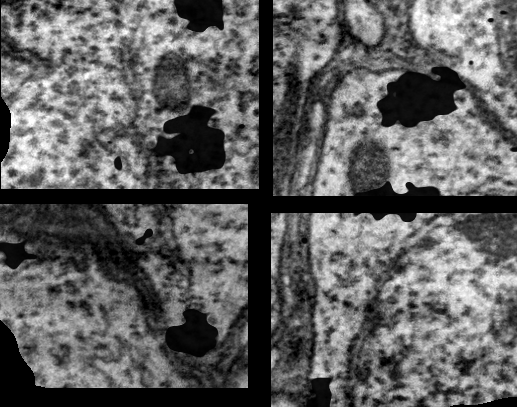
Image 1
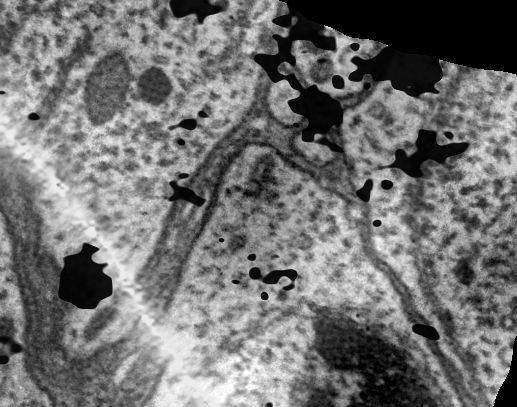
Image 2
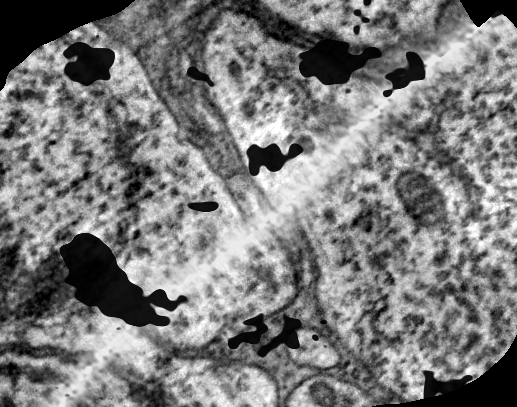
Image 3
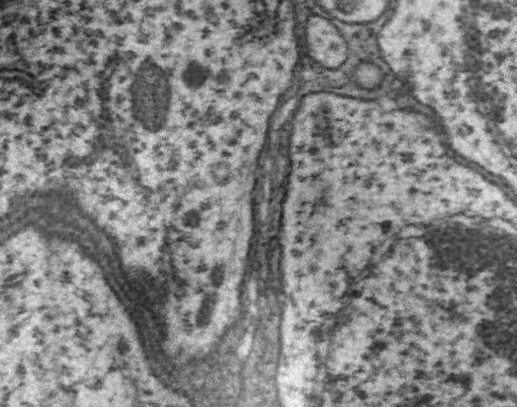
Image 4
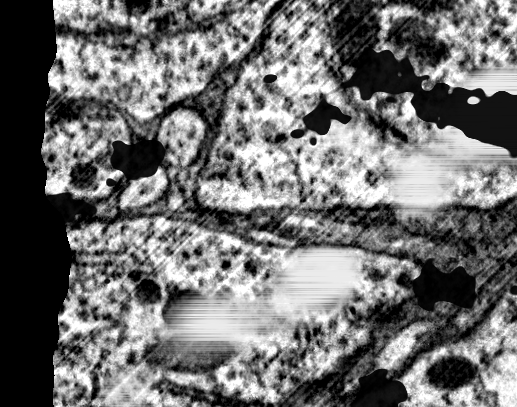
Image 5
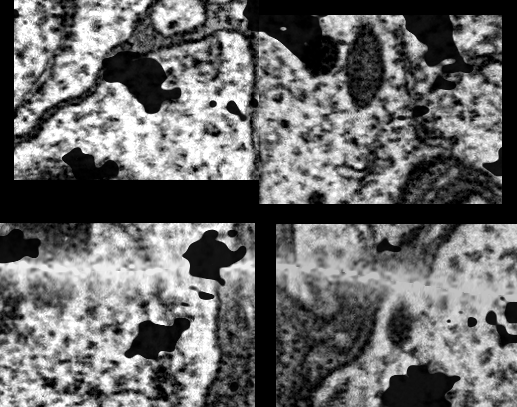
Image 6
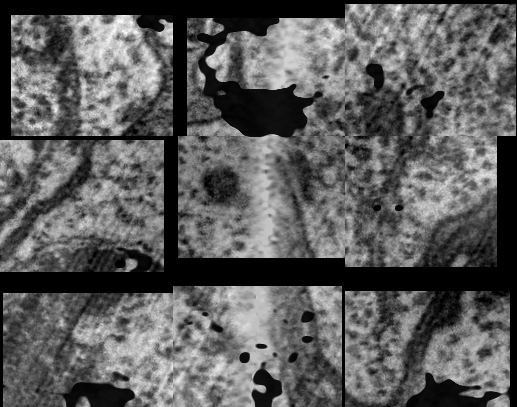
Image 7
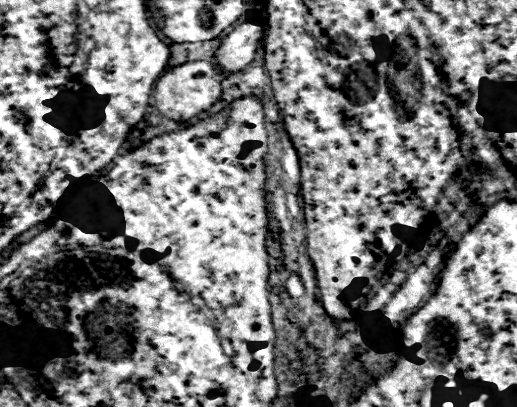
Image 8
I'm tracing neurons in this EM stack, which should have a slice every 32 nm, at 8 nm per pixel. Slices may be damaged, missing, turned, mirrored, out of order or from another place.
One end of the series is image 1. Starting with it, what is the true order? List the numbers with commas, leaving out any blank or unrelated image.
1, 7, 3, 4, 2, 6, 5, 8

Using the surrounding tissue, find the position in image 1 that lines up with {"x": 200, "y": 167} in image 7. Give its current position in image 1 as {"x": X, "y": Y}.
{"x": 385, "y": 148}

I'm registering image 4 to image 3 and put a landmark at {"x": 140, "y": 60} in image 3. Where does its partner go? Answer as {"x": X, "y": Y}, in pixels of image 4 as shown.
{"x": 273, "y": 381}

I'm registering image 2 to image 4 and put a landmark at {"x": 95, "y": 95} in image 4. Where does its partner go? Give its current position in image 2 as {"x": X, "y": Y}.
{"x": 53, "y": 72}

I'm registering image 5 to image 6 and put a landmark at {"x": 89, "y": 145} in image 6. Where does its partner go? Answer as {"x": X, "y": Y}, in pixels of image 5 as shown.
{"x": 310, "y": 48}

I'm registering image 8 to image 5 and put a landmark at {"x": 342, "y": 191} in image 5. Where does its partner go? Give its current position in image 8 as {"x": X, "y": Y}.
{"x": 252, "y": 247}

